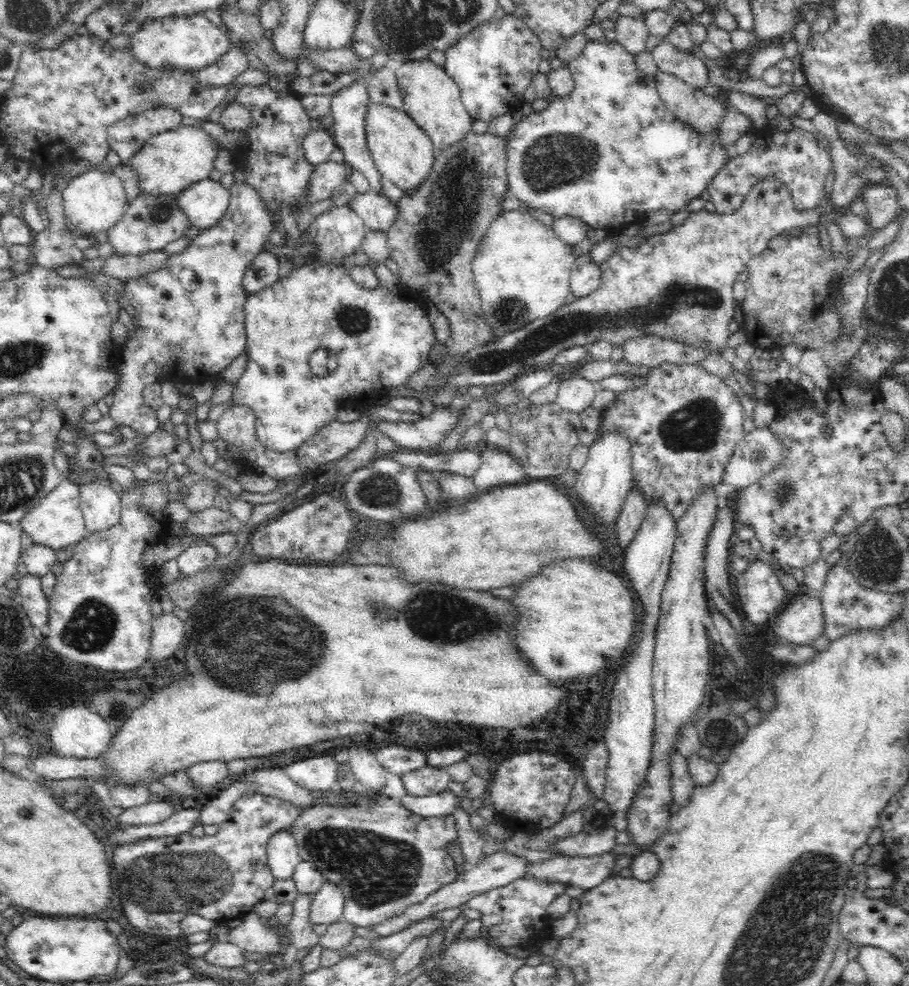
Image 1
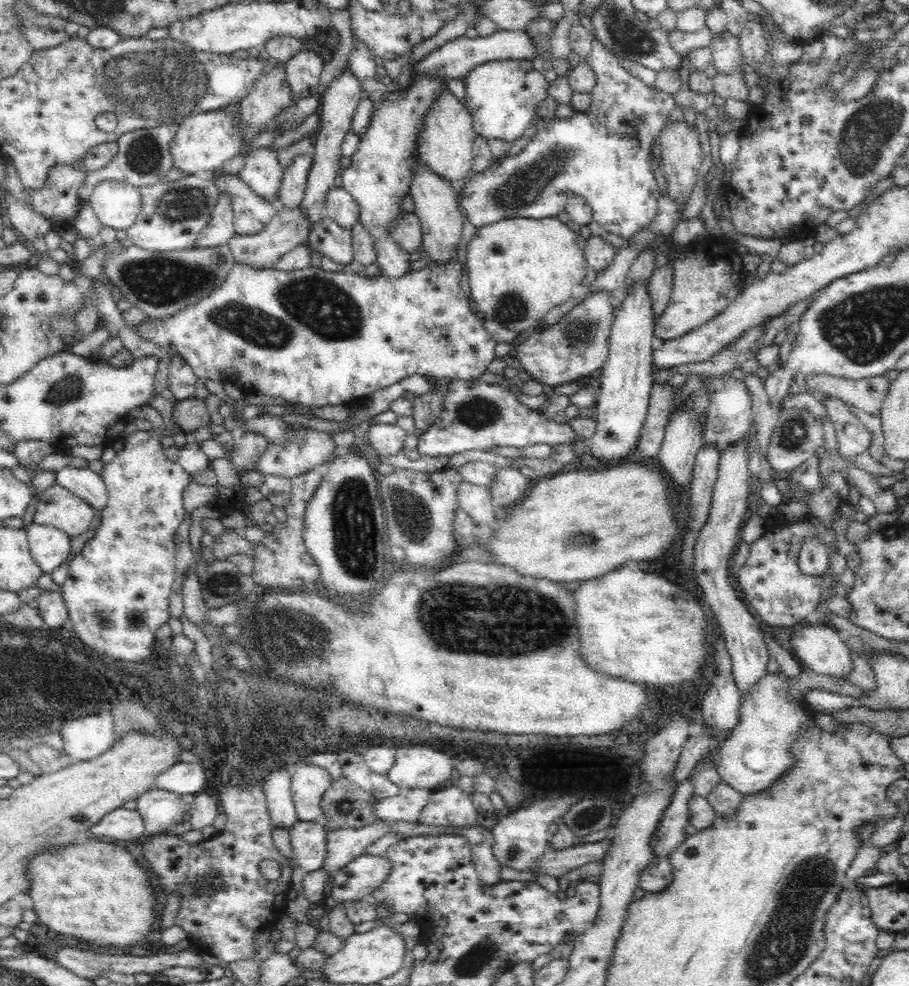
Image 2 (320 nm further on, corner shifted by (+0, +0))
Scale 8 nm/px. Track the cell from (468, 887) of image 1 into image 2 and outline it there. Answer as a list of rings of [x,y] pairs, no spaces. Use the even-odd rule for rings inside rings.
[[[608,836],[599,842],[574,844],[570,848],[564,848],[558,852],[549,850],[547,854],[537,860],[539,862],[537,868],[540,872],[558,878],[589,862],[602,863],[610,850],[610,844],[612,844],[612,840],[611,836]]]

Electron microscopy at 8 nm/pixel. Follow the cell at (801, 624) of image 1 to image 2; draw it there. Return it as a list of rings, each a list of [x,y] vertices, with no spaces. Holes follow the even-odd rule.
[[[809,620],[791,635],[790,644],[804,668],[844,681],[853,672],[852,651],[832,627],[812,626]]]

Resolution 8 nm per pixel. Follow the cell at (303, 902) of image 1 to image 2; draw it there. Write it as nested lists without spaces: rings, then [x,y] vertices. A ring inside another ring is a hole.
[[[376,818],[360,828],[337,828],[327,832],[327,857],[323,866],[330,878],[348,862],[365,853],[367,846],[392,834],[391,821]]]

